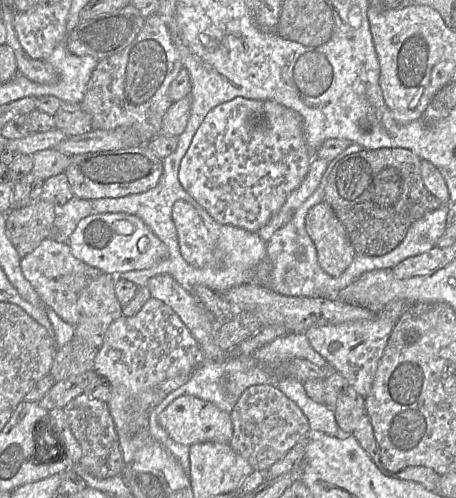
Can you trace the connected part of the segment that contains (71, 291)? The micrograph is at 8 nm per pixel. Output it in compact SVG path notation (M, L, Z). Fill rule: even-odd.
M53 238L43 240L33 252L21 258L20 264L23 275L39 294L42 304L74 326L79 321L77 302L81 291L104 273L76 258L68 243Z

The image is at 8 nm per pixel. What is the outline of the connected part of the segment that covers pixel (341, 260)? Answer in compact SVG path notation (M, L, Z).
M324 201L311 207L305 229L316 247L320 267L330 276L339 277L353 261L355 250L332 207Z

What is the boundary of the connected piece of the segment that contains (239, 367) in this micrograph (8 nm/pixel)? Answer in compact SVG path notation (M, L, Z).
M304 333L285 334L248 357L225 357L223 360L218 361L204 359L203 362L196 367L190 379L185 384L169 393L151 411L149 415L149 430L151 436L171 453L188 475L190 467L189 447L175 442L160 426L158 422L160 413L176 398L189 395L210 402L220 410L230 414L237 400L247 388L254 385L277 385L282 379L283 366L295 358L306 359L320 367L325 367L329 364L312 348Z

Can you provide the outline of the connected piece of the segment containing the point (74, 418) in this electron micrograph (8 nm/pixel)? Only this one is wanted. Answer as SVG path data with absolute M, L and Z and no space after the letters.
M83 393L71 400L63 409L67 415L70 430L82 449L80 466L98 479L121 475L126 465L107 403Z

